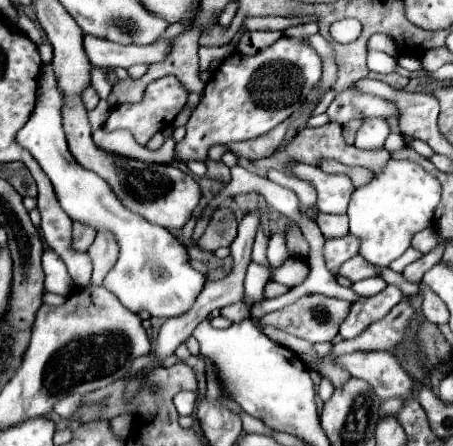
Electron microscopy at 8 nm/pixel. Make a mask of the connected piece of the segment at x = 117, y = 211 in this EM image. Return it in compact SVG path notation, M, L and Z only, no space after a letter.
M44 65L36 107L22 131L16 133L16 143L30 151L30 155L44 169L44 173L54 185L60 207L68 213L72 221L84 223L94 231L108 231L114 235L120 247L120 257L106 275L104 287L112 291L120 299L120 303L134 313L148 311L152 317L162 319L184 315L188 309L192 309L196 295L200 295L206 281L204 275L190 265L186 247L168 229L152 225L146 219L128 211L112 193L108 183L104 183L104 179L76 163L76 159L68 151L62 131L62 99L64 97L56 85L52 65Z

